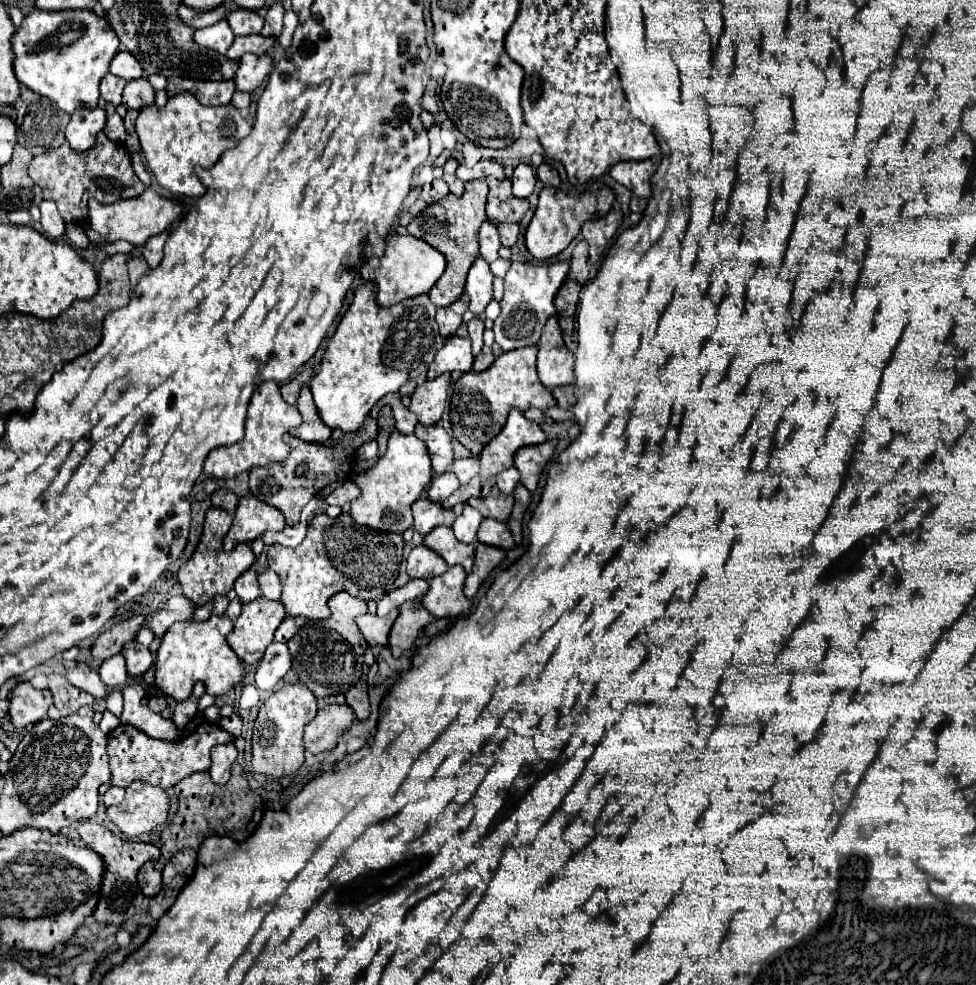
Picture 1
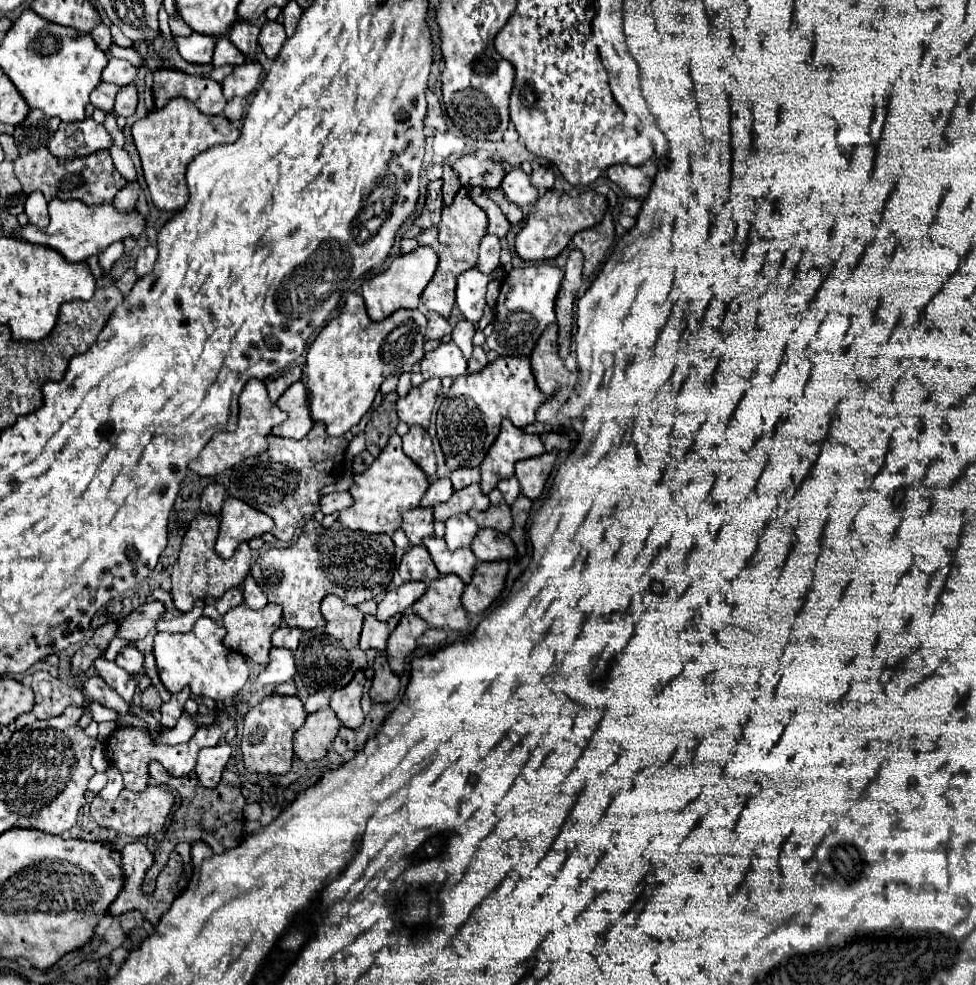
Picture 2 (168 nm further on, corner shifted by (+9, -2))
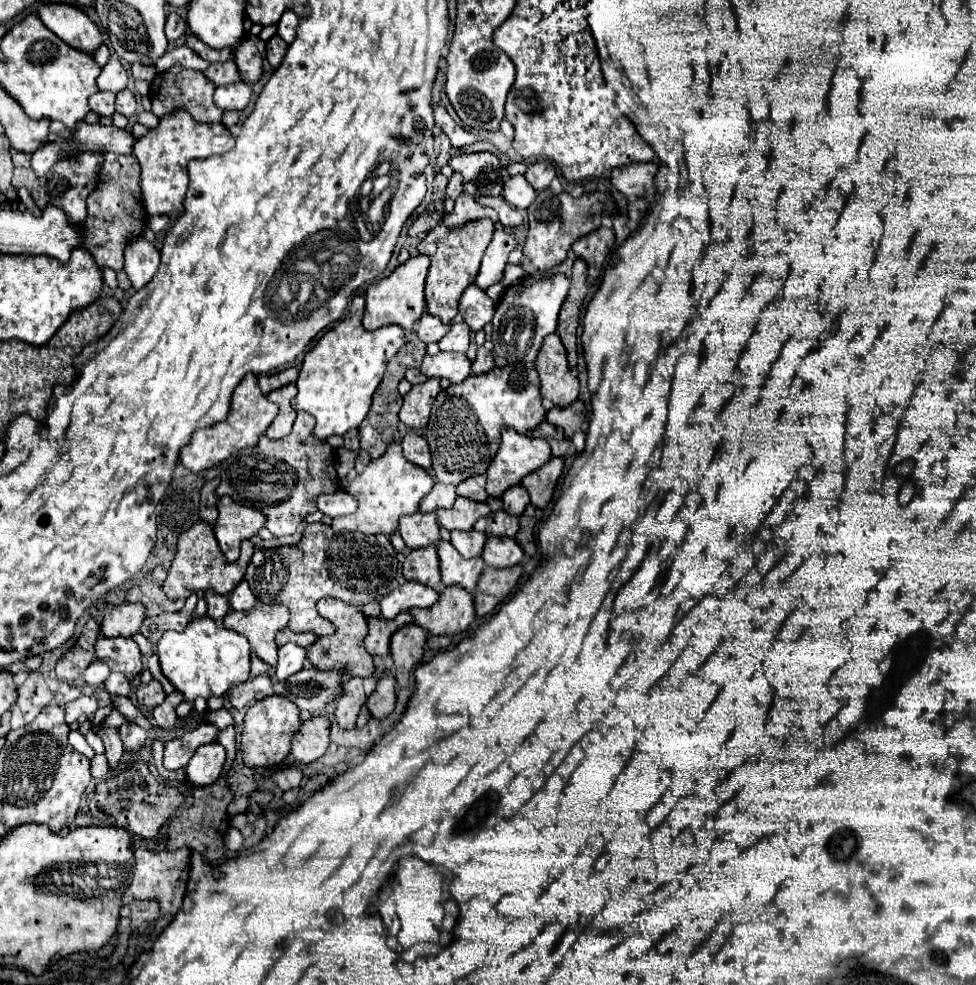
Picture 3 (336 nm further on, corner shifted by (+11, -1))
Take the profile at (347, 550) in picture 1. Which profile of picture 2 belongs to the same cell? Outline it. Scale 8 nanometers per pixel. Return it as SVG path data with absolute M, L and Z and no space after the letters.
M311 519L311 529L303 529L299 541L287 549L269 549L259 553L257 561L251 567L251 575L255 577L257 585L265 593L265 597L271 603L283 605L283 619L287 627L299 627L299 629L317 629L326 625L326 621L320 612L321 599L329 593L341 597L347 605L359 605L363 601L375 599L379 601L393 579L395 571L395 545L389 535L369 535L363 531L349 531L339 521L335 521L329 529L325 529L321 523Z

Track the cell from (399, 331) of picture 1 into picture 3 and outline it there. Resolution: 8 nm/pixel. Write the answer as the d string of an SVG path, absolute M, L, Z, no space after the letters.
M355 296L345 318L327 330L313 350L305 354L303 366L297 378L297 396L293 408L303 410L315 418L313 434L317 438L329 438L333 434L343 436L351 428L359 428L365 420L373 392L377 390L385 364L405 346L405 330L397 324L381 330L365 330L363 320L365 298Z

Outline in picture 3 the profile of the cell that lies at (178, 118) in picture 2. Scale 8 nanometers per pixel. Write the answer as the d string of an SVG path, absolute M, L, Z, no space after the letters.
M173 110L169 116L163 116L159 120L159 126L151 128L145 136L137 138L133 146L133 154L141 164L141 198L147 214L181 214L187 190L187 162L193 158L223 154L231 150L233 144L235 138L221 122L201 124L191 120L189 112L185 110Z

